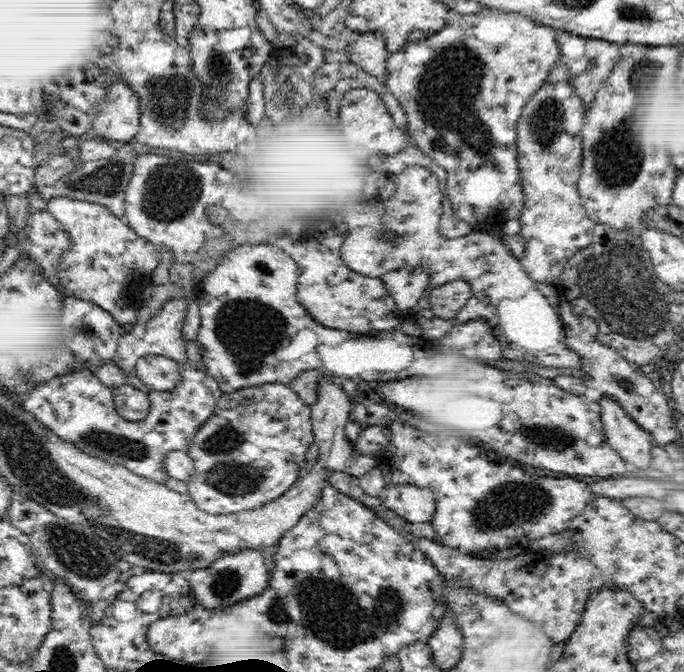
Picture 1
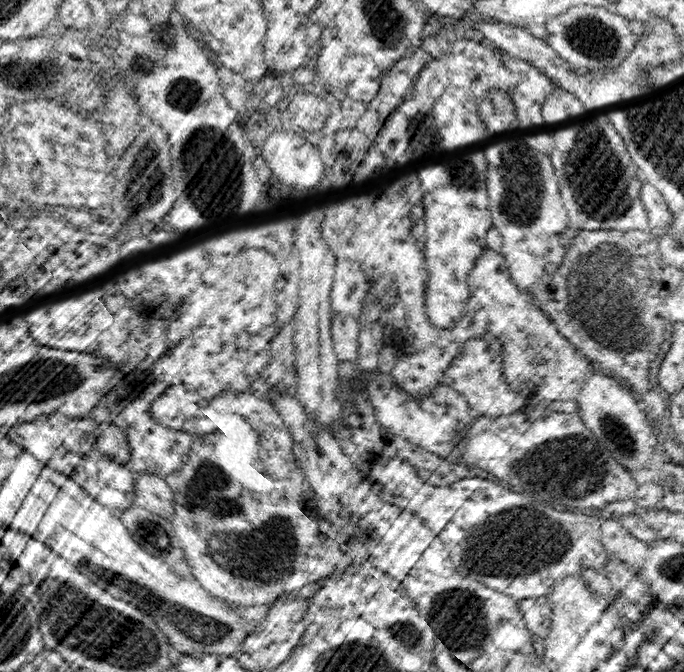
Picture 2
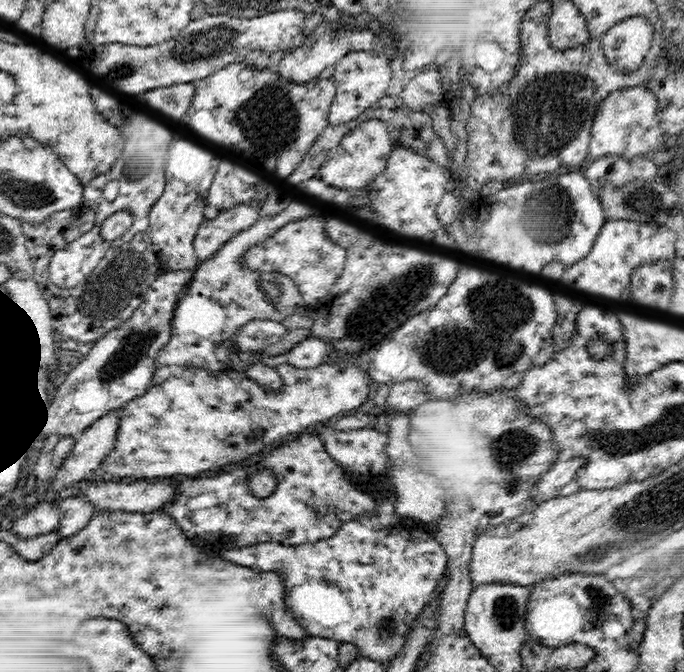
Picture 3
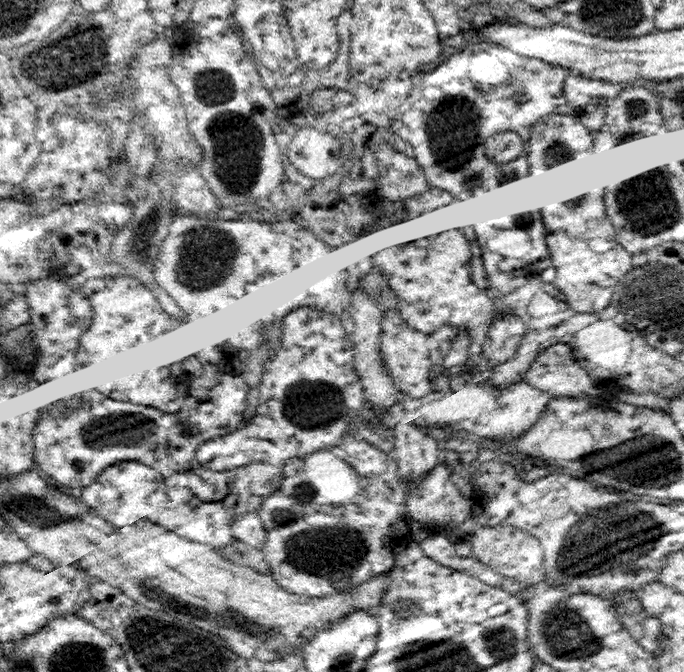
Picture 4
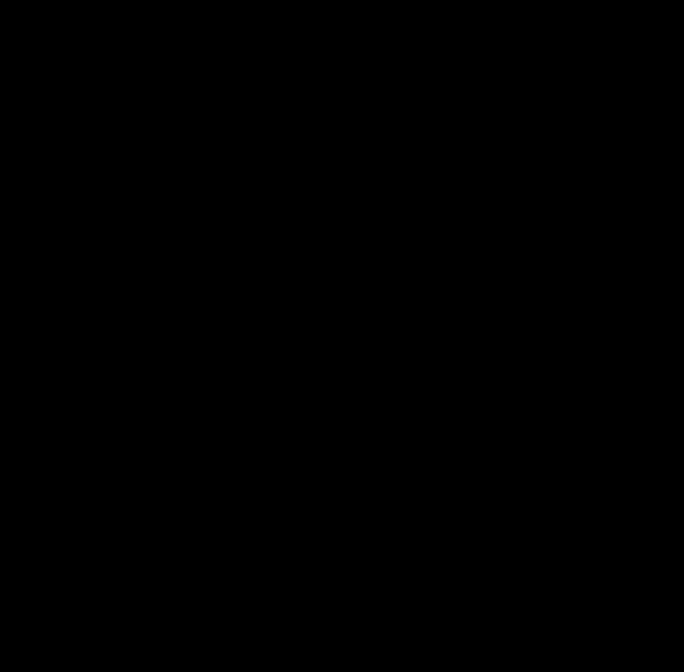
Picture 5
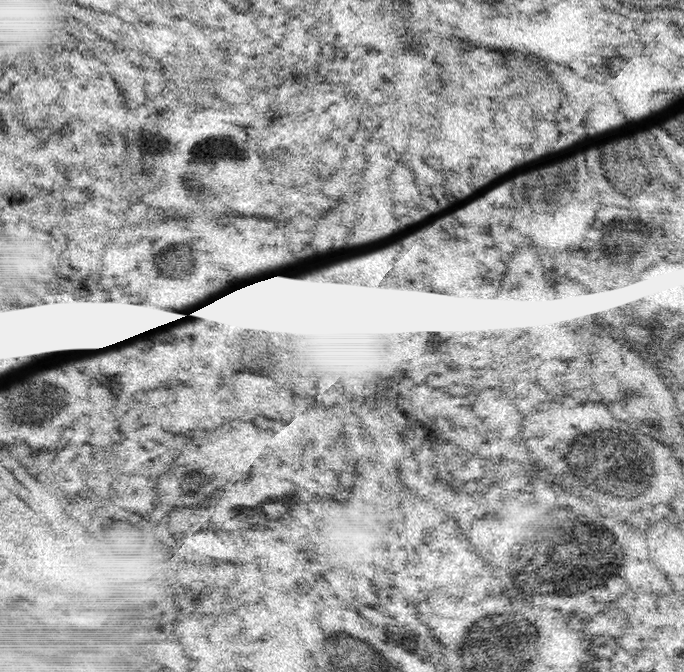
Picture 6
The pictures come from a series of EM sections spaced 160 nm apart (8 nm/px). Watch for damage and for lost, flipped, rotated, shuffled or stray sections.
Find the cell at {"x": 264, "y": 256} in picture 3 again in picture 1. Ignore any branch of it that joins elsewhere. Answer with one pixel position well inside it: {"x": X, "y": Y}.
{"x": 407, "y": 285}

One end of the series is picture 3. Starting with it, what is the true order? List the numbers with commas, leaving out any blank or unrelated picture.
3, 1, 4, 2, 6

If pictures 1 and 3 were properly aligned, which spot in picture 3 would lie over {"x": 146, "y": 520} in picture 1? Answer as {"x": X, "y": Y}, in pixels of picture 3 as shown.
{"x": 604, "y": 522}

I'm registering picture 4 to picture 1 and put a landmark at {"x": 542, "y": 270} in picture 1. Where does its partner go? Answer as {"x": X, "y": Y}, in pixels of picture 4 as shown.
{"x": 590, "y": 306}

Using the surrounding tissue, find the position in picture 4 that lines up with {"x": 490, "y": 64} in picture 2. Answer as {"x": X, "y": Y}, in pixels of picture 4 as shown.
{"x": 517, "y": 56}

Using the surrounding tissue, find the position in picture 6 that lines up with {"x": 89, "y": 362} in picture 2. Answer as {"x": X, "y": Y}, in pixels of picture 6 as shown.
{"x": 87, "y": 381}

